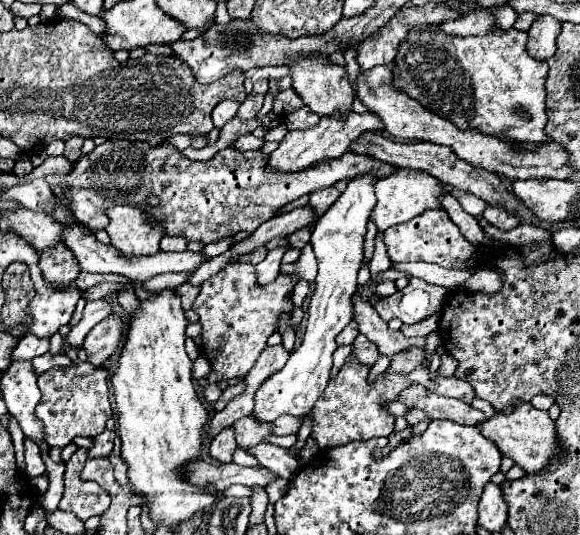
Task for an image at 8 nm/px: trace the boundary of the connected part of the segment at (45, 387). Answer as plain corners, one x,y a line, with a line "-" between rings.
75,361
73,367
53,367
39,375
41,401
35,415
43,421
43,439
49,447
65,447
73,437
95,437
105,431
107,419
113,415
109,403
109,373
105,369
95,371
83,361

